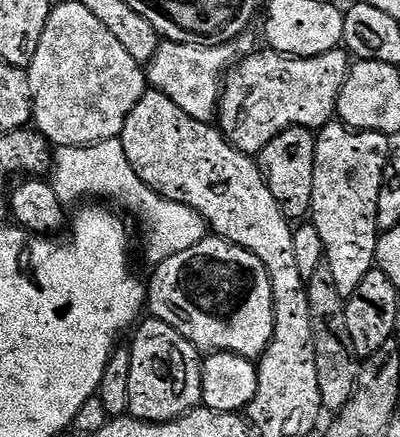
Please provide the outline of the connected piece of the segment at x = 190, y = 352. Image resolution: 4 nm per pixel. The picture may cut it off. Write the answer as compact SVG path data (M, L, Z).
M144 319L135 326L136 338L130 342L130 407L128 413L143 421L173 421L183 413L202 405L202 364L201 350L197 349L190 339L186 339L170 323L162 323L155 319Z

